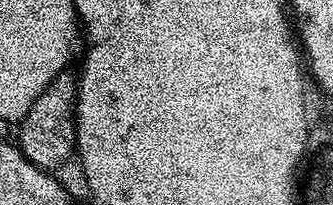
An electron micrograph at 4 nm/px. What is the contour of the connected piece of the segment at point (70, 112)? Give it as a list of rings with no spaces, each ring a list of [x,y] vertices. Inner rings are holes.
[[[71,72],[59,74],[49,84],[49,88],[45,88],[45,92],[41,92],[41,96],[37,96],[37,100],[33,100],[33,108],[29,108],[27,115],[18,123],[17,145],[19,151],[37,168],[48,172],[59,172],[59,169],[70,158],[72,161],[77,150],[75,145],[76,93],[76,75]]]

